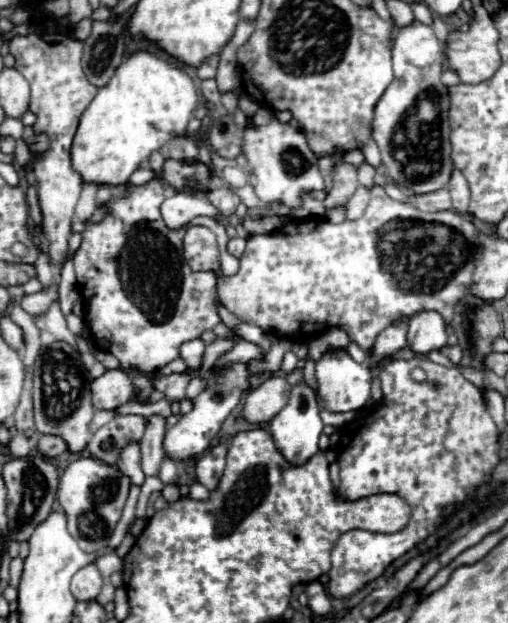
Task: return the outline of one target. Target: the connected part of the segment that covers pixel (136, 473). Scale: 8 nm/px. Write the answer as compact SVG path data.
M136 441L128 443L122 449L116 465L120 467L120 471L124 471L124 475L128 475L132 479L134 485L142 485L144 483L146 475L142 473L142 467L140 467L140 443L136 443Z

